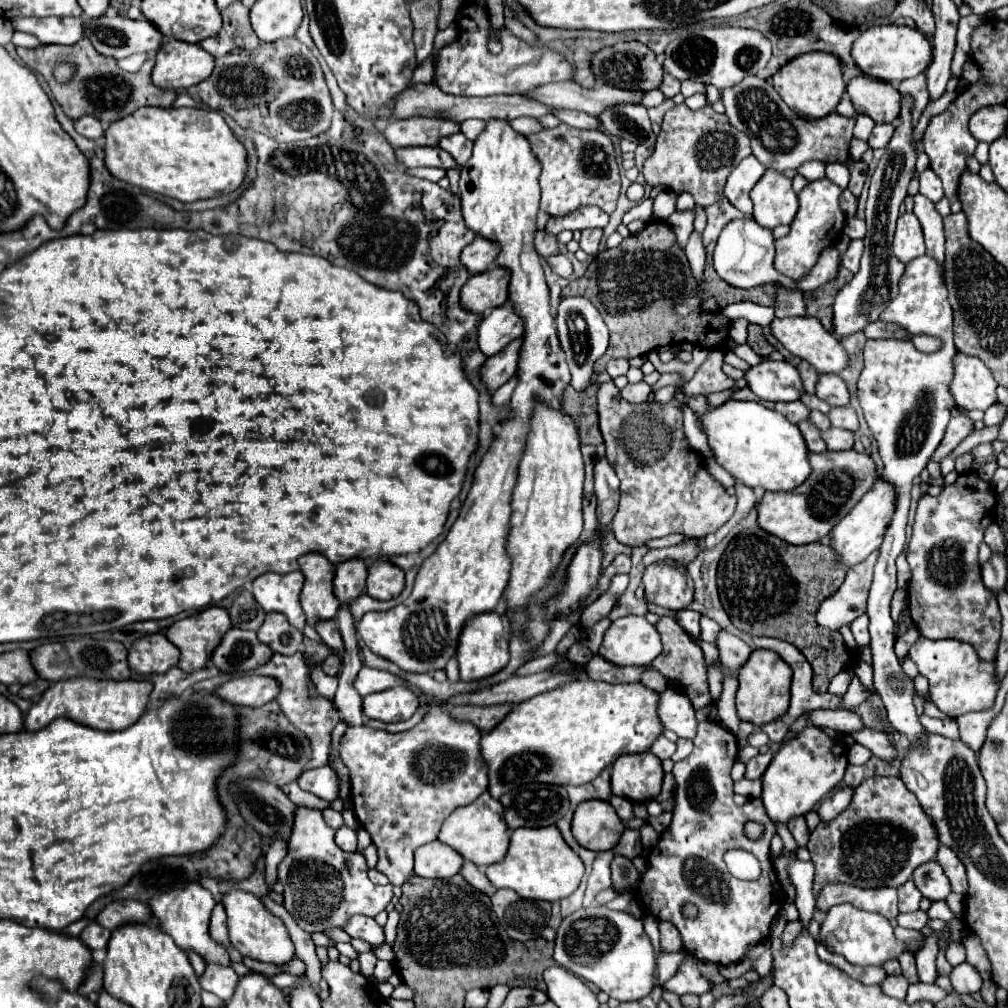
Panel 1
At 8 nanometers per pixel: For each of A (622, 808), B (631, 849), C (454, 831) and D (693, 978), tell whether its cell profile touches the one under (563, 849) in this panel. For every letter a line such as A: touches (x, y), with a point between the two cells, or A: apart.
A: apart
B: apart
C: touches (504, 855)
D: apart

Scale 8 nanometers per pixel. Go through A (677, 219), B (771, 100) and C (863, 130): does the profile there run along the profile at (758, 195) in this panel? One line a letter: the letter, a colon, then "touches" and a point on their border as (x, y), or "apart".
A: apart
B: touches (776, 170)
C: apart

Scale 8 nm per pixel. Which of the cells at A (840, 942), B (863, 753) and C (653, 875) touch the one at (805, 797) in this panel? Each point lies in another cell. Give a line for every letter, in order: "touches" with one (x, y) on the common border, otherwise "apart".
A: apart
B: touches (847, 756)
C: touches (765, 810)

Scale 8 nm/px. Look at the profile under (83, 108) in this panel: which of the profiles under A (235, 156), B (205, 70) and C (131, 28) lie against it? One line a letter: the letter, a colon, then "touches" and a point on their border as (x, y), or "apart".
A: touches (135, 110)
B: touches (154, 83)
C: touches (97, 50)

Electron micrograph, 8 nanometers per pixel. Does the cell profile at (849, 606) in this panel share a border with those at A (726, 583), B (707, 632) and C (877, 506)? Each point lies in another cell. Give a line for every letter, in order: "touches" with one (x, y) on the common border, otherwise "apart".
A: touches (823, 601)
B: apart
C: touches (864, 559)

